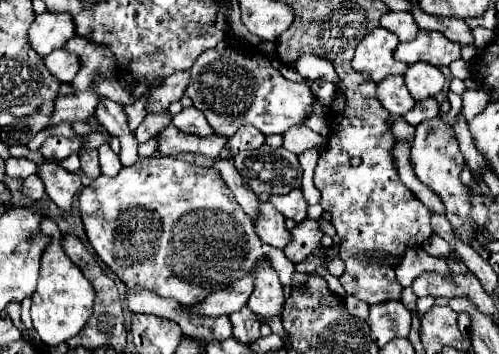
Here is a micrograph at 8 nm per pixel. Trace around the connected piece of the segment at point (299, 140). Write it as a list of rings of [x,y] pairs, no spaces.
[[[293,126],[289,128],[285,134],[283,134],[285,142],[283,142],[283,148],[291,150],[293,154],[303,154],[305,150],[311,150],[315,148],[317,152],[325,150],[327,148],[327,138],[323,138],[321,134],[305,128],[305,126]]]

